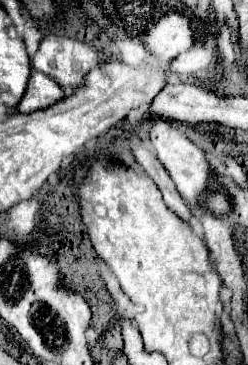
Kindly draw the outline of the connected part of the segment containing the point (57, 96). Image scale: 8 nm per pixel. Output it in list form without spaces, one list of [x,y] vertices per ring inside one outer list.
[[[33,71],[29,85],[27,85],[27,91],[25,91],[21,103],[17,105],[17,111],[19,113],[39,111],[39,109],[55,105],[63,97],[65,97],[65,93],[63,93],[63,87],[59,83],[55,83],[51,77],[43,75],[39,71]]]

